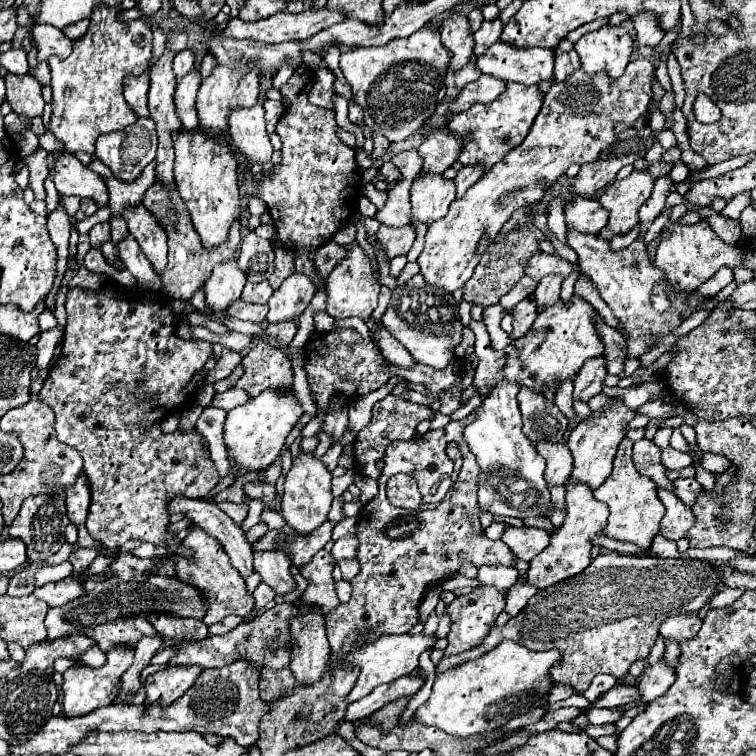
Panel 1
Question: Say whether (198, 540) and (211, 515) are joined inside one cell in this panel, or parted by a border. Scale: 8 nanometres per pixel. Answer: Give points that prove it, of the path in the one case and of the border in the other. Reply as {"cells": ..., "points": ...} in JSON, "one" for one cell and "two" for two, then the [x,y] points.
{"cells":"two","points":[[192,521],[194,525],[203,528],[209,536],[216,538],[216,541],[220,542],[223,550],[225,550],[230,558],[231,564],[244,579]]}

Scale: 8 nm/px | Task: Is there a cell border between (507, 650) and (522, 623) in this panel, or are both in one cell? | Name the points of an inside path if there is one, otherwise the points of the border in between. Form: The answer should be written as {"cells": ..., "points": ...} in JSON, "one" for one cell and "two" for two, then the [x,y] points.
{"cells":"two","points":[[469,661],[484,656],[493,648],[499,646],[503,640],[519,642],[519,644],[526,646],[529,650],[534,651],[554,649]]}

